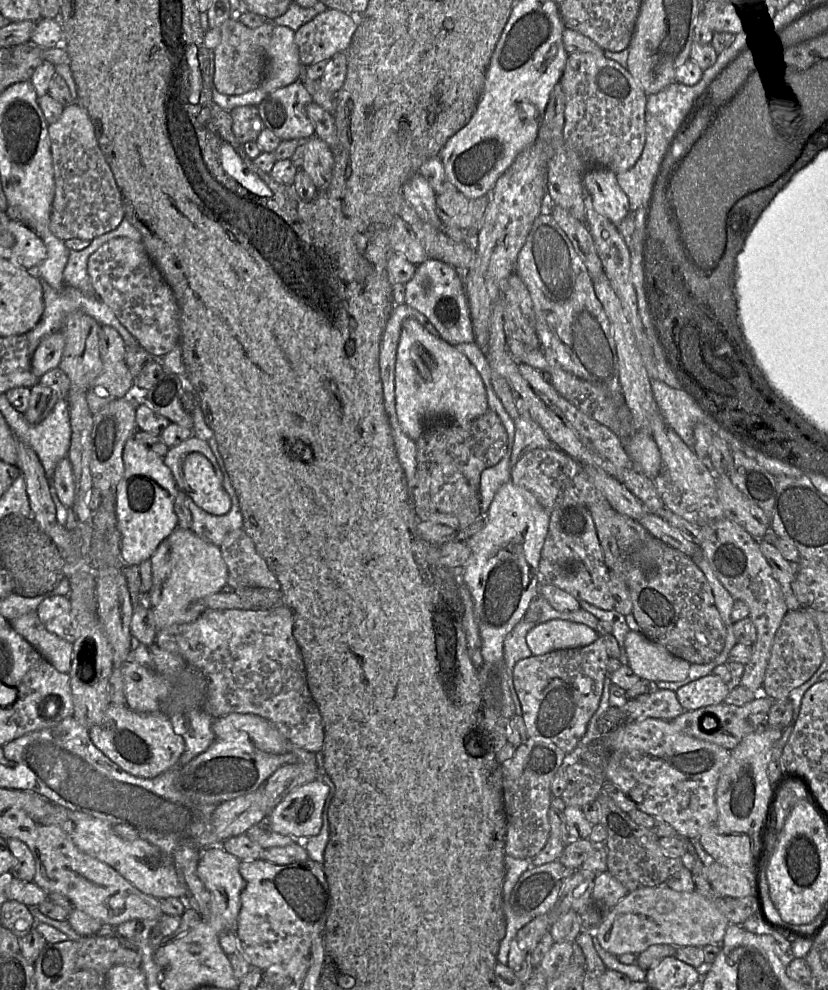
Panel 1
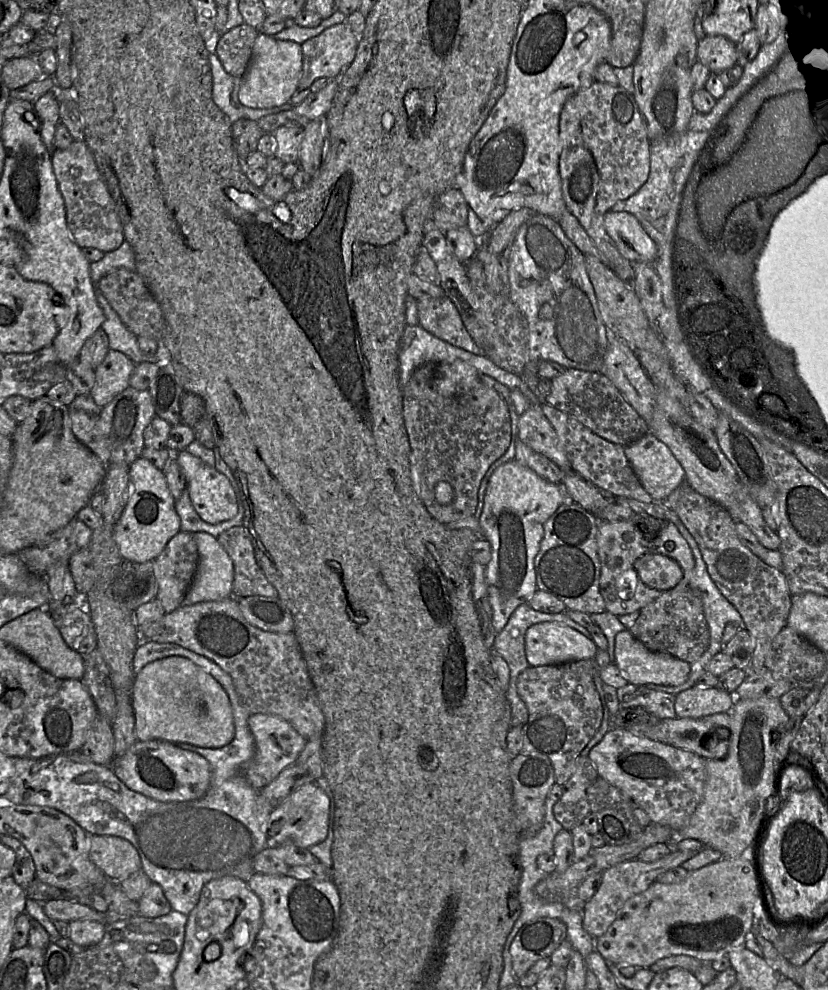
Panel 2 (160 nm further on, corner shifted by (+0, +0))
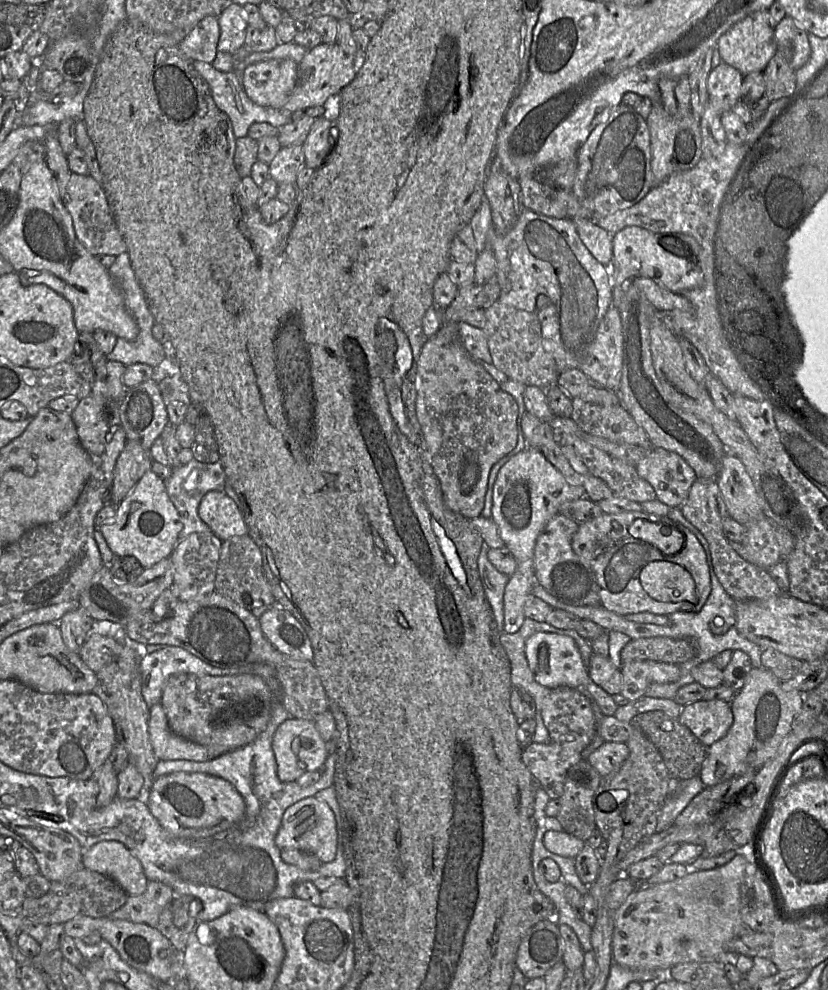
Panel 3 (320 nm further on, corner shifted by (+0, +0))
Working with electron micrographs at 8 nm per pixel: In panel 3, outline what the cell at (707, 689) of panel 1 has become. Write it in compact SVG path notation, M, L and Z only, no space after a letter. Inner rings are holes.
M699 700L683 706L679 722L706 747L723 738L733 725L731 703L723 700Z

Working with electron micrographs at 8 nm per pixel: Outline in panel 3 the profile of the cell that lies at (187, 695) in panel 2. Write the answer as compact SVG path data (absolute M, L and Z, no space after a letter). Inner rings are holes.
M162 703L149 708L148 730L154 754L159 760L185 759L200 762L212 758L203 745L171 730Z

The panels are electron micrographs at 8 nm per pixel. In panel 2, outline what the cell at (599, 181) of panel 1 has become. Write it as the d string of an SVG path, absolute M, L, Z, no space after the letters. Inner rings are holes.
M609 210L605 224L620 253L631 262L649 262L657 257L655 242L634 214Z

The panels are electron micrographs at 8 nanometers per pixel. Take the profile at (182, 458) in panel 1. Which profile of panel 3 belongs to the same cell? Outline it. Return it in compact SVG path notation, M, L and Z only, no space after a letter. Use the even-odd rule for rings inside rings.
M225 491L206 493L199 504L198 515L221 541L248 535L242 511Z

